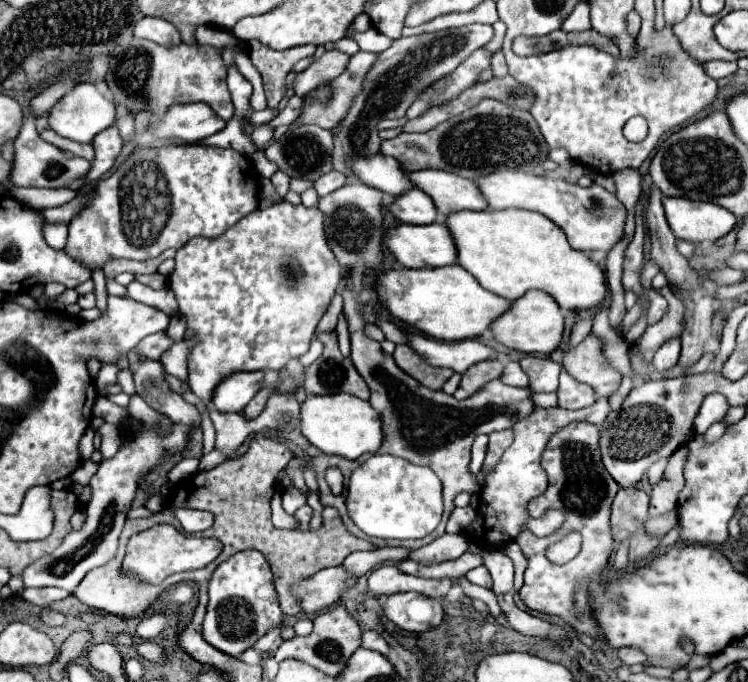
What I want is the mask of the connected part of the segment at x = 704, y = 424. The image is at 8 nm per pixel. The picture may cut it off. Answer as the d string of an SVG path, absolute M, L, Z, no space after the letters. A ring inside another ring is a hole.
M709 394L699 410L699 416L695 418L695 432L699 430L701 434L717 420L723 420L729 410L729 402L723 394ZM699 426L699 428L697 428Z

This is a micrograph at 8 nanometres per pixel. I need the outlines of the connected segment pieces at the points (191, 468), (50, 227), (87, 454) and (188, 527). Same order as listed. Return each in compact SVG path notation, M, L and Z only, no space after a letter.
M185 458L185 460L177 462L177 464L171 468L171 472L169 472L169 482L171 482L171 484L179 484L181 480L189 478L191 474L197 472L197 464L199 464L199 460L195 460L195 458Z
M43 220L43 236L51 248L65 248L67 244L67 224L63 222L47 222Z
M89 427L79 442L79 452L81 454L81 457L84 457L84 459L89 459L94 452L94 440L95 431L91 427Z
M173 508L175 518L181 522L185 532L201 532L213 524L213 514L205 510L189 510L189 508Z

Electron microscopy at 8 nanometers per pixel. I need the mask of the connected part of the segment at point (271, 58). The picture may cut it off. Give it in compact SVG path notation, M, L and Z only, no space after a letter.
M249 40L247 46L249 46L251 62L257 66L257 70L263 76L267 106L275 110L279 100L283 98L283 78L289 74L291 66L295 62L299 62L301 58L311 58L315 54L315 46L313 44L293 46L293 48L287 48L281 52L273 50L257 40Z

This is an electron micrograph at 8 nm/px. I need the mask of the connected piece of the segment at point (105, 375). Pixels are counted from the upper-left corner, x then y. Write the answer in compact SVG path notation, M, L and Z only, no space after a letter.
M103 364L103 366L101 366L101 372L99 372L97 380L95 380L95 386L97 386L97 390L99 390L99 396L107 396L107 394L105 394L105 388L107 388L109 384L115 384L115 382L117 382L117 372L119 372L117 366L111 366L111 364Z

